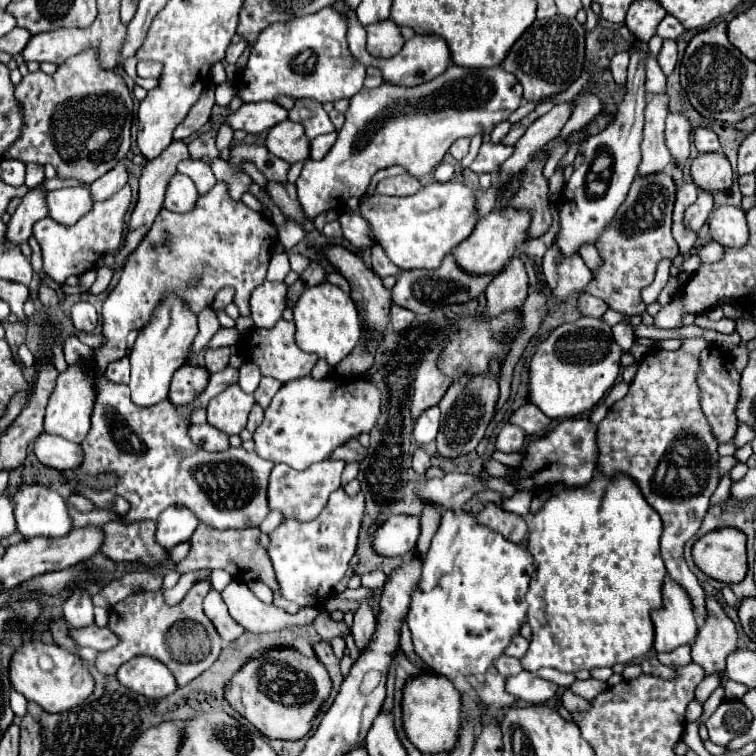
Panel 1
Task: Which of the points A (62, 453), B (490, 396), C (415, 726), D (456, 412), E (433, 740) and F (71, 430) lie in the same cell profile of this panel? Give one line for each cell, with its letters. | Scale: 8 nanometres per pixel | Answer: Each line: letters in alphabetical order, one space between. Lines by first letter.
A
B D
C E
F

